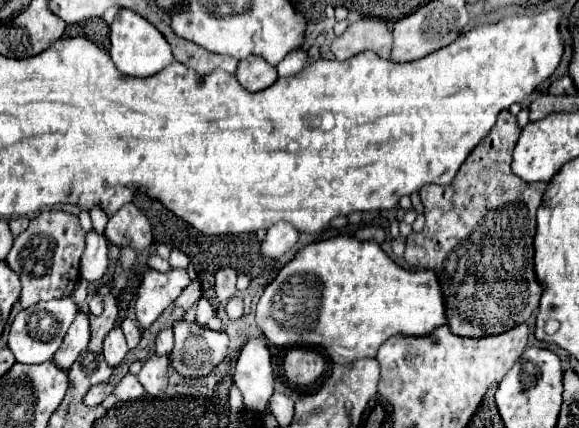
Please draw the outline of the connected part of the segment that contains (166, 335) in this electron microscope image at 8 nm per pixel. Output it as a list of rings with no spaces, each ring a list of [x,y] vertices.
[[[172,329],[160,331],[160,337],[156,337],[156,355],[170,355],[174,349],[174,333]]]

